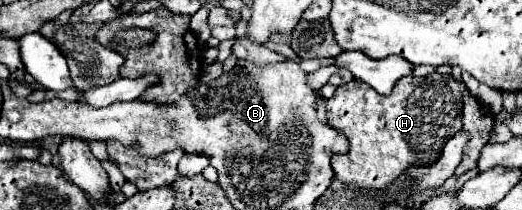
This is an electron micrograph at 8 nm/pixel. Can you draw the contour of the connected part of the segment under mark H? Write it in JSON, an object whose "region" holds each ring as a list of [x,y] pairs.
{"region":[[[414,75],[402,77],[390,95],[378,95],[370,85],[352,79],[328,99],[328,121],[342,131],[350,141],[346,155],[332,157],[332,169],[348,187],[384,189],[406,167],[432,163],[442,151],[442,143],[462,129],[464,81],[450,79],[448,83],[418,83]]]}

